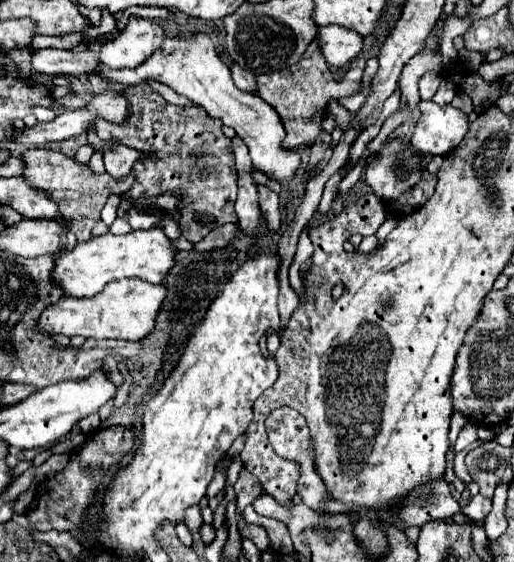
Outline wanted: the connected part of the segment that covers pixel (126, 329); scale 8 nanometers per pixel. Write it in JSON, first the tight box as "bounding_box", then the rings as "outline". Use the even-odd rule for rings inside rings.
{"bounding_box":[37,279,167,341],"outline":[[[121,279],[111,281],[105,285],[101,293],[97,293],[91,299],[75,299],[63,295],[53,307],[47,307],[39,321],[37,331],[47,335],[83,335],[93,339],[127,339],[127,341],[139,341],[155,327],[157,309],[161,307],[163,297],[167,295],[167,289],[163,285],[153,285],[139,279]]]}

